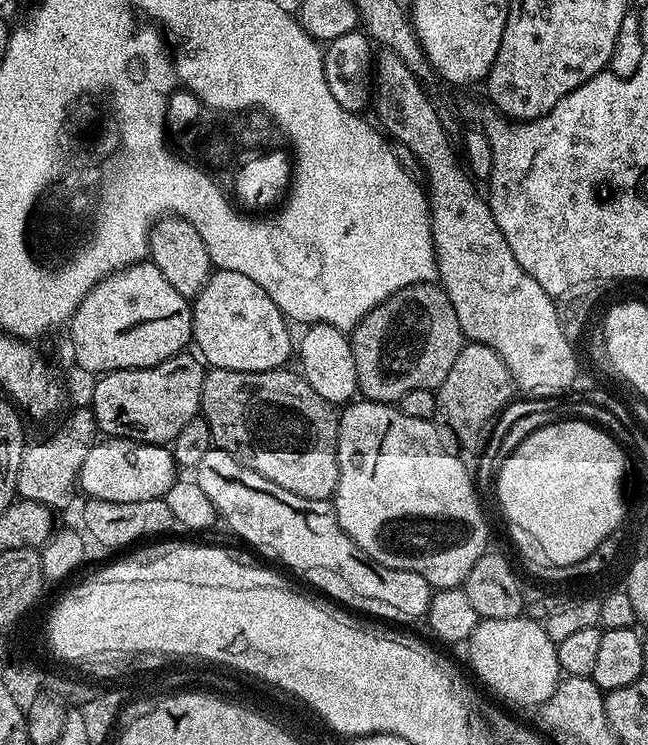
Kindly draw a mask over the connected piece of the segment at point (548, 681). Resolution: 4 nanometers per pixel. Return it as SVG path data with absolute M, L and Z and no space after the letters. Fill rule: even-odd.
M521 614L514 618L481 619L466 642L466 649L477 678L490 691L497 692L512 704L535 709L552 697L560 685L562 673L556 653L557 644L546 634L539 619L527 620L526 617Z

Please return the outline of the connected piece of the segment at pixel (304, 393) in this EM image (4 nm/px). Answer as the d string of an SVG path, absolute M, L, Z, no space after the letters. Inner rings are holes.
M287 367L261 372L222 370L213 368L205 371L200 412L210 426L213 445L230 454L242 466L270 478L282 490L298 494L298 498L331 501L338 486L338 412L327 404L322 394L317 394L310 382L304 380L299 371L288 372Z

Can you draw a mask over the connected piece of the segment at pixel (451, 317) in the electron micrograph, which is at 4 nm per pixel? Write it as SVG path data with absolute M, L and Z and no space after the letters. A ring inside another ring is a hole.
M439 283L411 284L398 290L390 298L386 298L378 306L374 306L351 329L350 339L354 366L358 374L356 387L359 395L366 400L381 402L398 402L402 394L415 388L439 388L450 374L450 366L454 366L454 358L458 358L460 349L466 343L464 331L460 329L458 314L454 314L454 306L444 293Z

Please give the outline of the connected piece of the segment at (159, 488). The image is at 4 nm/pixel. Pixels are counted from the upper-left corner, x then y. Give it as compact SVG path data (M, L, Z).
M104 438L96 443L82 462L81 493L88 500L102 502L150 502L165 499L178 479L178 465L171 447L162 444L143 444L137 440Z

